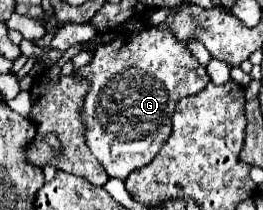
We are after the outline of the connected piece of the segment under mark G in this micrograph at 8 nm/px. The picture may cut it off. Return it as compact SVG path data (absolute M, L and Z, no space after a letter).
M161 27L119 35L115 41L99 47L93 53L93 61L87 67L77 69L75 77L85 77L91 83L91 91L87 93L81 111L81 119L87 127L87 147L101 161L107 175L121 181L125 181L129 173L149 165L155 159L169 137L175 103L183 97L197 95L209 83L205 67L195 57L191 57L189 49L177 41L169 29Z

